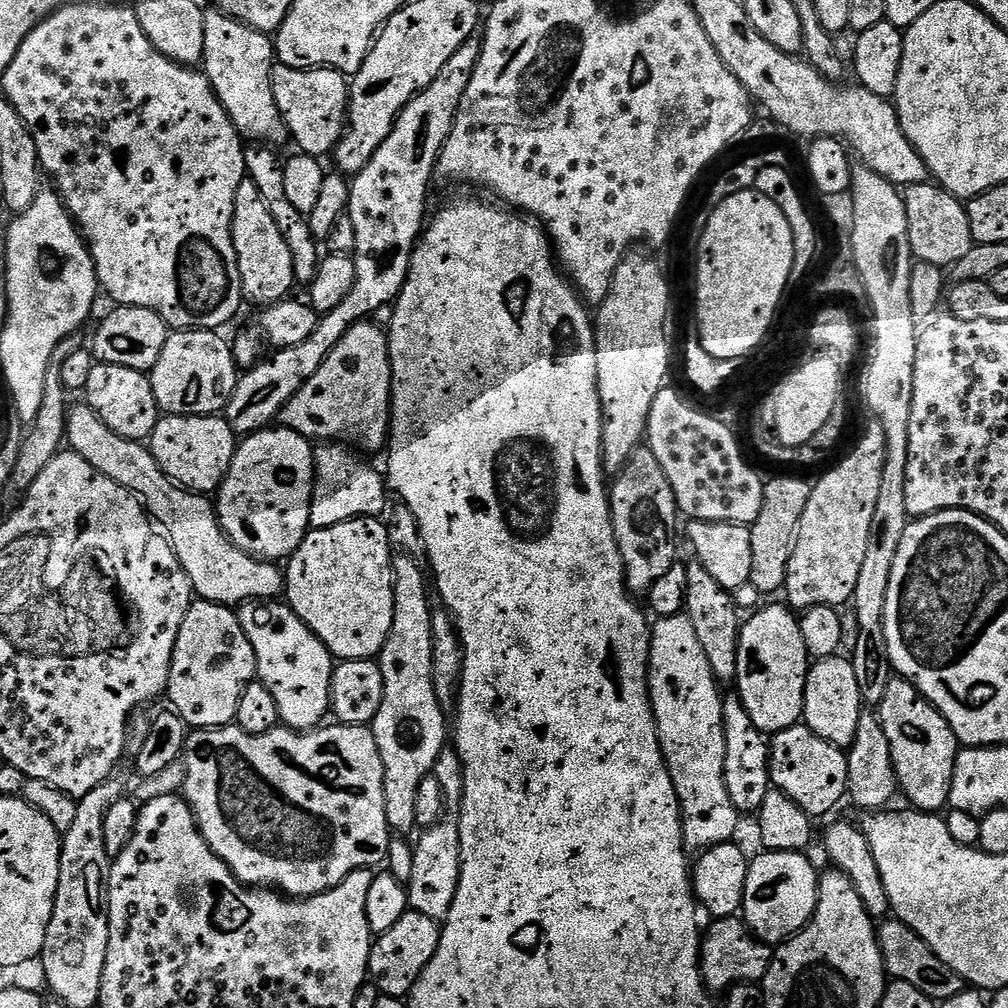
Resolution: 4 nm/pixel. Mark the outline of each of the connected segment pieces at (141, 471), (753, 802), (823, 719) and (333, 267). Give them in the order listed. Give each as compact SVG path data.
M73 407L69 411L66 444L77 452L90 466L94 466L106 478L118 482L127 492L136 495L149 517L162 529L172 544L180 564L192 583L192 591L201 600L215 604L239 606L249 602L272 602L285 591L286 576L275 563L257 560L240 552L230 538L220 529L213 501L207 495L189 492L187 488L168 479L158 466L151 451L141 441L127 440L102 422L93 408Z
M731 695L723 697L722 706L726 738L726 770L724 771L726 790L737 812L756 814L759 813L762 802L770 790L770 740L765 733L756 729L754 722L750 722L750 714L746 714L739 695Z
M847 655L827 656L816 660L809 667L804 687L802 720L807 728L818 734L818 738L826 738L826 742L845 750L851 748L854 734L858 734L858 722L864 703L862 694L859 693L854 666Z
M325 255L318 266L314 282L310 285L313 309L310 305L303 304L300 300L292 300L293 298L285 298L279 300L277 304L267 305L261 311L264 313L261 314L260 325L258 325L263 339L269 345L272 343L273 345L271 347L276 350L298 346L298 342L306 342L306 338L310 338L310 334L314 334L318 314L334 310L338 306L338 302L342 302L346 298L346 294L350 294L350 290L354 286L355 277L356 267L354 266L351 255Z

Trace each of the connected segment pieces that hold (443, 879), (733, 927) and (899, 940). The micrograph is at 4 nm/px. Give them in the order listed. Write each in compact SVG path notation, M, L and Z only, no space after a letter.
M441 819L432 827L425 827L420 841L414 844L414 870L407 885L411 911L421 912L431 920L443 921L454 902L460 877L460 825L455 819Z
M739 915L722 916L703 929L700 941L700 973L709 993L727 993L733 984L759 985L772 964L773 949L757 940Z
M888 918L879 925L878 939L880 953L884 959L884 971L892 980L910 982L914 990L922 990L933 1002L943 1002L954 998L965 991L966 982L938 954L925 940L922 939L909 924L899 918Z

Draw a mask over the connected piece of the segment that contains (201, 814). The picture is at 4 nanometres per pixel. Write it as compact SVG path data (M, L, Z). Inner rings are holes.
M332 722L310 732L297 732L295 728L278 726L266 734L246 734L235 726L213 728L211 730L189 731L188 741L184 743L182 763L184 765L184 787L182 795L196 815L196 826L204 840L214 850L232 875L245 886L263 886L275 890L288 898L307 898L317 896L334 886L338 886L354 870L375 869L388 859L390 829L386 822L386 802L384 801L384 767L378 754L378 742L371 727L363 724L341 724Z

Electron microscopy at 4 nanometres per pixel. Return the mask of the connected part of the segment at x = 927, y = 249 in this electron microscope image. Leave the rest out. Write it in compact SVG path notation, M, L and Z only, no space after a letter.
M935 182L926 184L909 184L903 189L906 206L906 222L908 237L912 247L912 255L921 264L933 264L945 270L951 269L974 246L968 209L957 198Z

